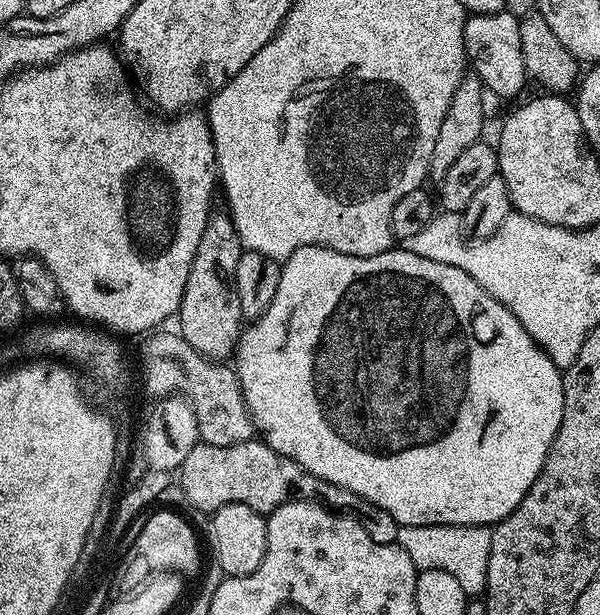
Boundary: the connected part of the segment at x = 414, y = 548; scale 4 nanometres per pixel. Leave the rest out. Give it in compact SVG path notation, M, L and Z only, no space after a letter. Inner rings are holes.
M400 526L397 543L405 552L409 552L409 560L413 560L416 571L440 570L449 572L465 588L468 596L479 596L487 589L487 565L489 564L489 548L491 547L491 530L486 526Z

